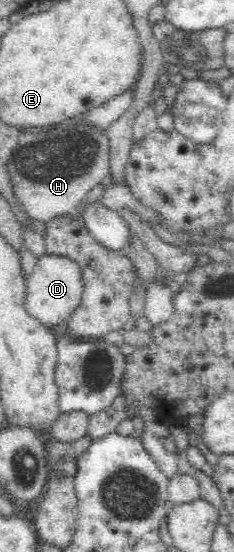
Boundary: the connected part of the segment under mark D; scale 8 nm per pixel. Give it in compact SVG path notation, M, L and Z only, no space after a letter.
M48 253L38 256L25 284L25 310L47 328L53 329L56 325L65 323L81 303L83 295L81 269L69 257Z

